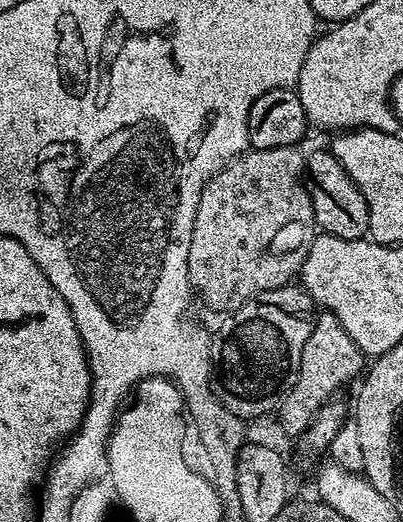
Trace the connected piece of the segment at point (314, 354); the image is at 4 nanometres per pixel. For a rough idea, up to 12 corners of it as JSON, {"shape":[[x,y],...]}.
{"shape":[[329,312],[315,317],[296,384],[277,407],[286,434],[363,373],[364,355]]}

